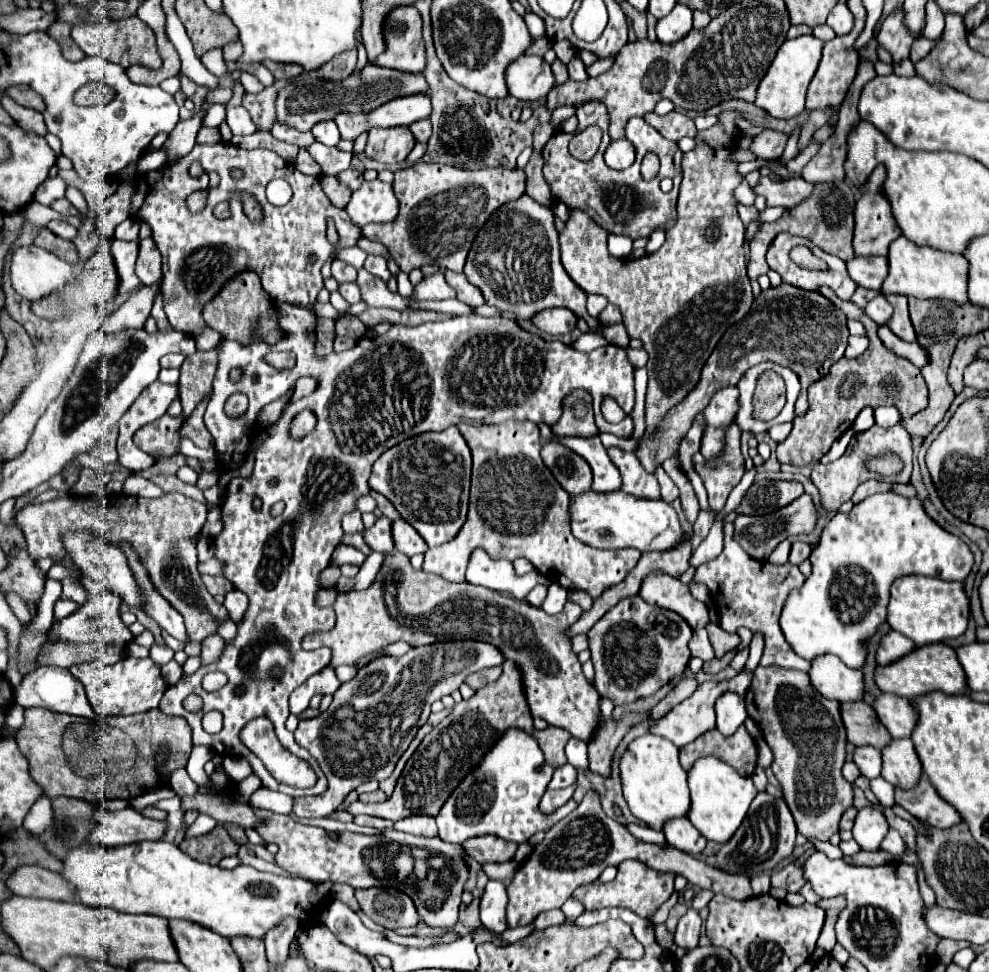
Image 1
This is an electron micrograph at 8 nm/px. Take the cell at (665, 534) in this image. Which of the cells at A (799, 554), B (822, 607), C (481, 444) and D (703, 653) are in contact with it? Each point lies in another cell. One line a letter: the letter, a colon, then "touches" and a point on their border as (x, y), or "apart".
A: apart
B: apart
C: touches (588, 544)
D: apart

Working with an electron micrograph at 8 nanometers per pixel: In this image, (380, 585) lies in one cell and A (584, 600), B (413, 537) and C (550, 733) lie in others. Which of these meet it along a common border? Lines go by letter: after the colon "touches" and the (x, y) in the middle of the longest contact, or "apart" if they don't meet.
A: touches (577, 603)
B: touches (402, 552)
C: touches (522, 686)

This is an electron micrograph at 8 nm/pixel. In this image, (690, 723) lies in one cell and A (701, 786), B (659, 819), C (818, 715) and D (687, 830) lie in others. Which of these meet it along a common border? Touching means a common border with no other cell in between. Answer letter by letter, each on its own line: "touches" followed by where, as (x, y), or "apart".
A: apart
B: touches (665, 738)
C: touches (750, 685)
D: apart

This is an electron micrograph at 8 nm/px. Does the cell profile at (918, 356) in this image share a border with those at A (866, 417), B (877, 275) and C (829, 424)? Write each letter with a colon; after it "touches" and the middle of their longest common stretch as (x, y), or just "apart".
A: apart
B: apart
C: touches (895, 352)

